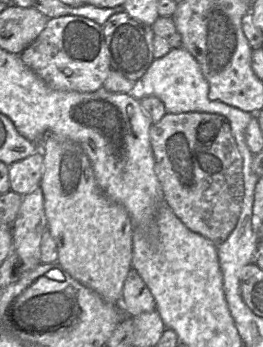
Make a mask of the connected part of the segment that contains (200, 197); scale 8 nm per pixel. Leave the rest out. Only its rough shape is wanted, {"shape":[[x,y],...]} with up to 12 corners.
{"shape":[[223,115],[151,126],[166,206],[216,246],[236,227],[243,159]]}

